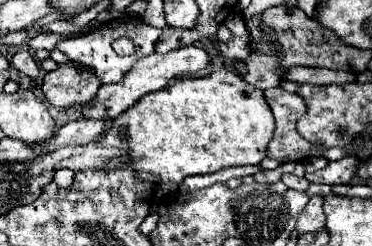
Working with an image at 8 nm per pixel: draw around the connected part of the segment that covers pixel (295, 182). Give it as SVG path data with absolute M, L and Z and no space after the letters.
M285 173L285 175L281 177L281 181L283 181L289 189L295 189L295 191L301 191L301 193L309 187L309 181L307 181L305 177L297 177L297 175L291 175L291 173Z

